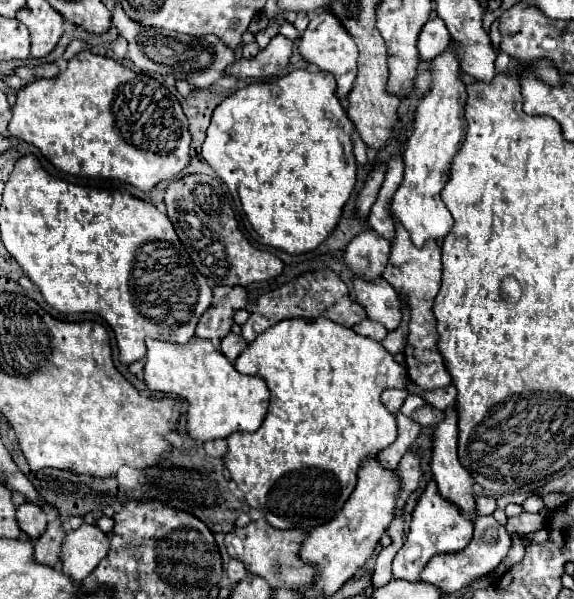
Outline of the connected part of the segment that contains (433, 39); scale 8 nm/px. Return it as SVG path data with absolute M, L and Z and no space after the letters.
M440 17L430 19L418 37L418 51L424 61L434 61L440 53L450 47L450 33L446 33L446 25Z

